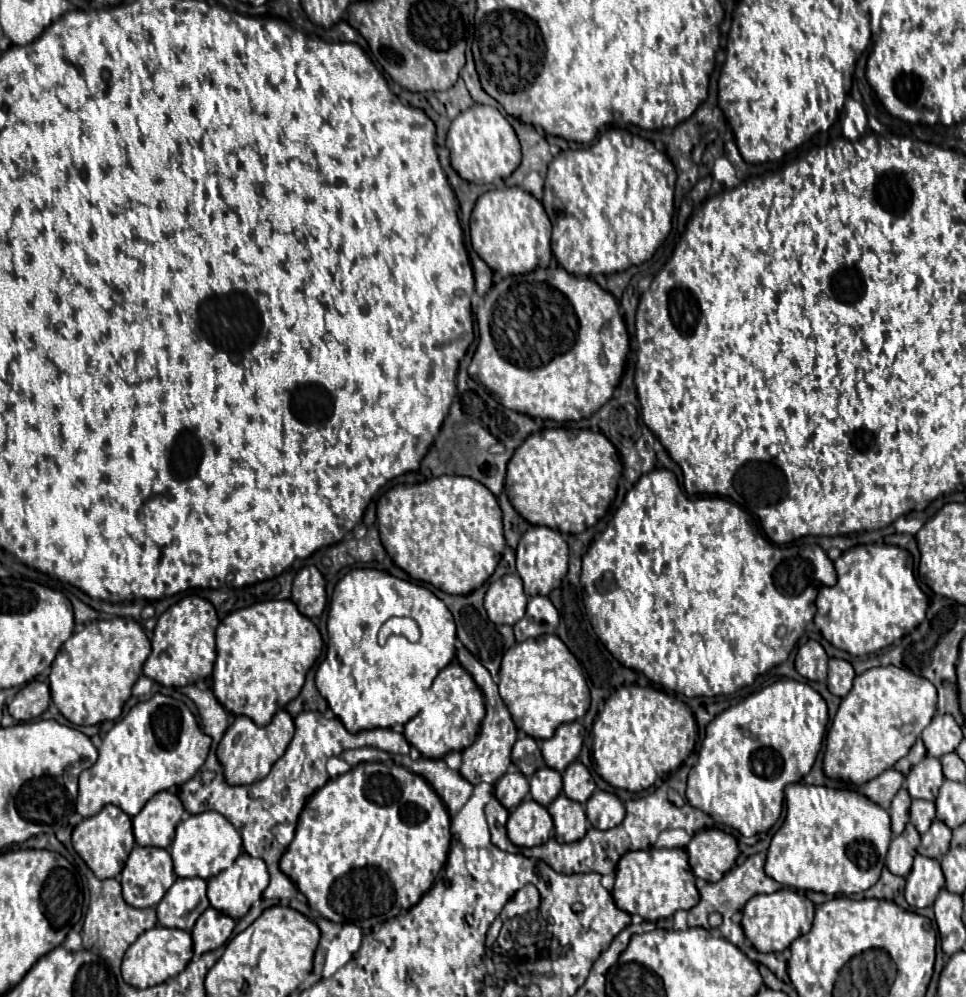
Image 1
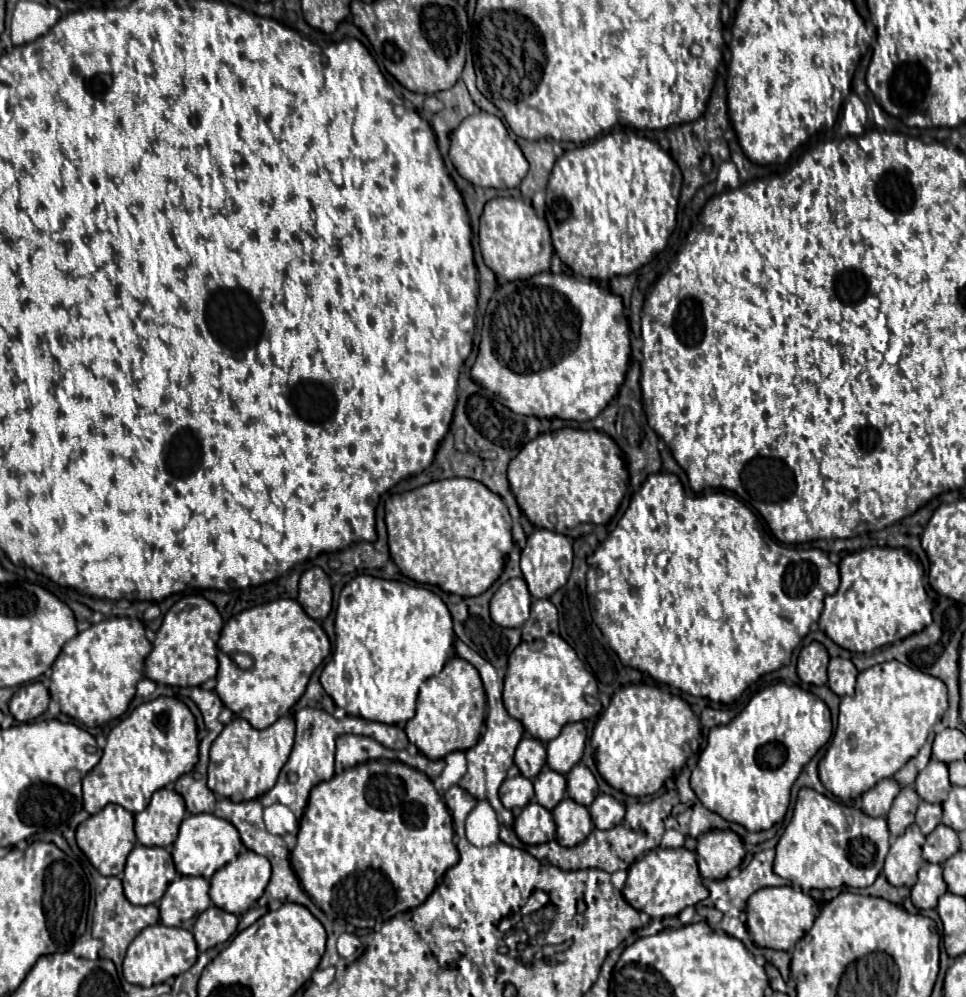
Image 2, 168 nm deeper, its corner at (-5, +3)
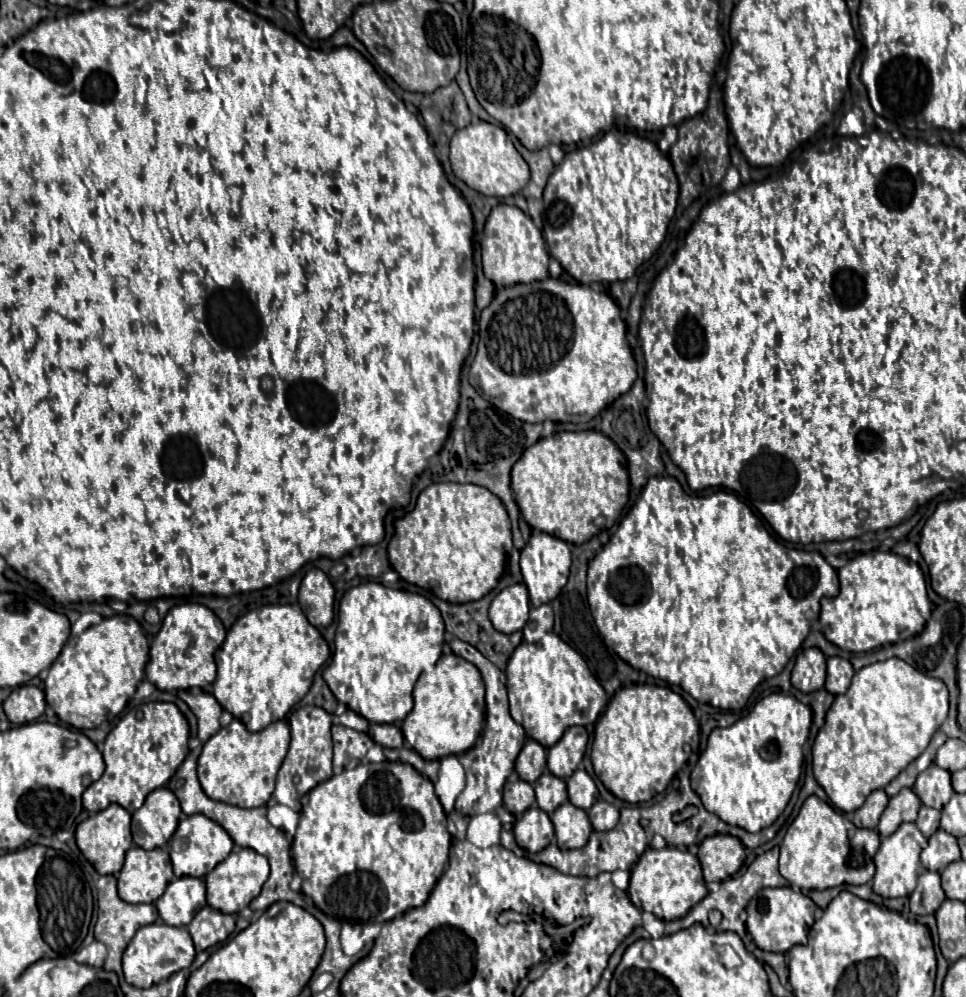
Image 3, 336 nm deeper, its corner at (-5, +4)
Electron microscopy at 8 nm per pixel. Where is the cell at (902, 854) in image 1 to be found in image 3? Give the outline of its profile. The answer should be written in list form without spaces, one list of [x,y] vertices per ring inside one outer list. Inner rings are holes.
[[[900,824],[900,828],[892,834],[882,838],[880,848],[874,856],[874,866],[876,874],[872,880],[872,890],[880,894],[882,898],[900,898],[900,896],[910,896],[916,888],[918,876],[924,872],[924,866],[920,862],[920,852],[926,846],[924,834],[918,830],[916,824]]]

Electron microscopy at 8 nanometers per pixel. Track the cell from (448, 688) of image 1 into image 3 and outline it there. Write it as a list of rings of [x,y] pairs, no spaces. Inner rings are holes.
[[[456,654],[440,656],[432,672],[418,678],[414,686],[414,708],[404,718],[406,742],[426,760],[462,754],[474,746],[484,724],[484,682],[478,668]]]

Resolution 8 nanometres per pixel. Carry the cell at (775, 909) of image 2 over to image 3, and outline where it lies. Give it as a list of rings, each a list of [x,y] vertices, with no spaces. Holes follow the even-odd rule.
[[[764,888],[760,890],[750,904],[746,906],[748,920],[746,928],[752,934],[756,946],[766,952],[788,952],[796,944],[806,944],[808,930],[814,924],[816,904],[804,896],[802,892],[794,892],[792,888]]]

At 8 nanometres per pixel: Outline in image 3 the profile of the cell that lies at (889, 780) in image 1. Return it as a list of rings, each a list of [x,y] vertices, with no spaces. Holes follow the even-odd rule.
[[[884,790],[872,792],[872,794],[866,798],[864,806],[858,808],[858,810],[852,814],[852,822],[856,824],[856,828],[874,830],[876,824],[880,822],[880,816],[882,816],[886,804],[888,804],[888,796],[886,796]]]

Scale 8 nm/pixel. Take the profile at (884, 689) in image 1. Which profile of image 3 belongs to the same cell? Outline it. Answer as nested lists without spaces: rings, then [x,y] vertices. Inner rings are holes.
[[[900,658],[876,662],[858,670],[852,678],[848,692],[836,696],[826,714],[824,726],[812,746],[812,772],[816,782],[824,788],[830,802],[850,814],[860,808],[866,796],[884,788],[894,780],[912,760],[916,760],[928,746],[934,732],[948,716],[948,688],[942,680],[930,678]]]

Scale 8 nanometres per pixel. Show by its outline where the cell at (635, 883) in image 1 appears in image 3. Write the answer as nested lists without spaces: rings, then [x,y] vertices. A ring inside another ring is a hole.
[[[668,846],[664,850],[648,848],[640,856],[636,866],[632,868],[628,894],[636,908],[640,908],[644,912],[652,912],[660,920],[678,920],[694,904],[698,904],[708,894],[708,890],[706,890],[706,884],[702,878],[702,868],[700,868],[698,858],[686,850]]]

